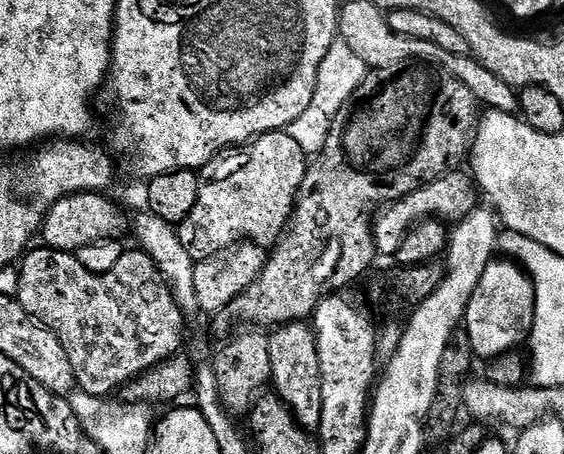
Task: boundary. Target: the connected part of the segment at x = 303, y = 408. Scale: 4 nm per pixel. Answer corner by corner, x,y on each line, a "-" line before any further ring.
284,323
269,335
271,349
271,387
275,394
289,407
297,424
306,431
316,432
323,413
323,393
321,392
321,370
317,342
310,324

